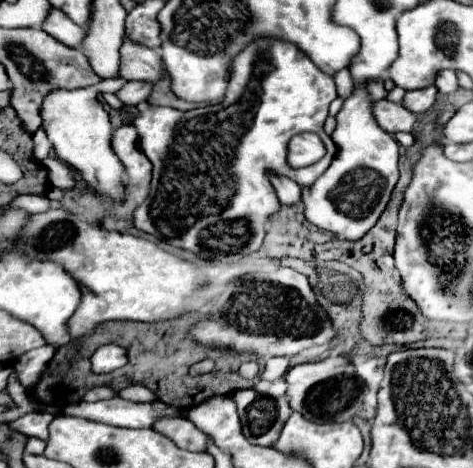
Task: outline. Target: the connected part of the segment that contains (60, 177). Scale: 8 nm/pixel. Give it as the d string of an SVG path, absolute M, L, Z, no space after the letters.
M46 157L42 163L48 169L48 180L53 187L76 189L76 177L74 177L72 167L68 167L66 163L57 157Z

